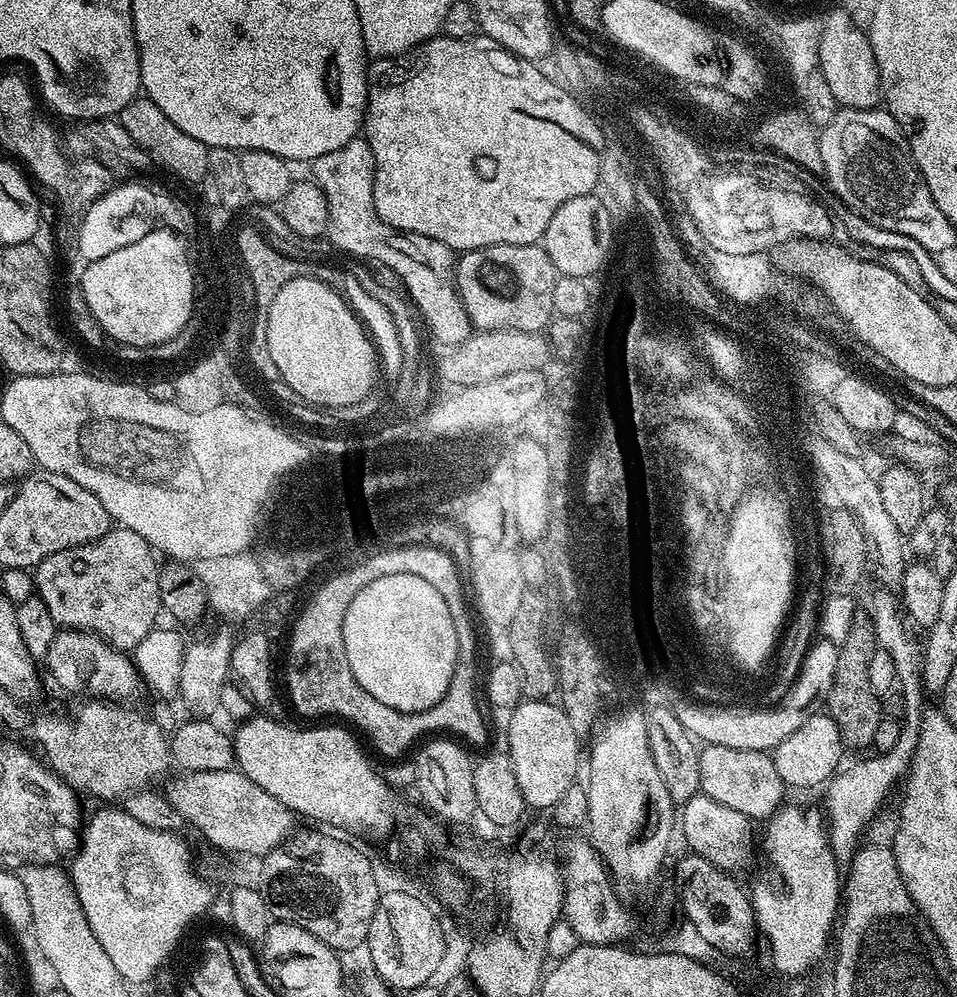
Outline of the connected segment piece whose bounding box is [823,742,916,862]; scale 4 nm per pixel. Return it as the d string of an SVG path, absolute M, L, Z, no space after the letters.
M901 742L894 745L890 750L879 754L872 754L869 760L860 760L857 764L841 767L836 775L828 781L826 791L828 797L825 798L823 807L826 809L826 827L828 829L828 841L832 843L832 853L837 861L851 861L852 855L862 843L862 837L865 835L868 823L881 811L884 799L892 792L892 787L899 785L901 780L907 775L911 765L912 756L916 753L916 745L912 742Z

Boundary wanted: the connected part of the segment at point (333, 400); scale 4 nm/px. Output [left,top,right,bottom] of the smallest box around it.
[265,278,378,410]

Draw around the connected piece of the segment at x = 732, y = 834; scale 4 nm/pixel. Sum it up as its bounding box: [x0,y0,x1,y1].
[678,794,753,874]

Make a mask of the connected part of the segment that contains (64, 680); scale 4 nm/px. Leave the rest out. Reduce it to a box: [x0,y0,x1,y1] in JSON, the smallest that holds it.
[46,631,142,699]

